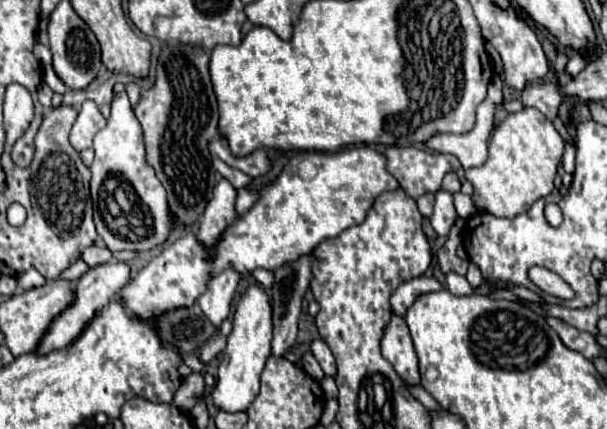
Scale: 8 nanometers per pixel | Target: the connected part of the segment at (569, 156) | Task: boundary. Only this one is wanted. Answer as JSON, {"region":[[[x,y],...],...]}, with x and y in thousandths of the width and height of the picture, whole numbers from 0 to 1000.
{"region":[[[934,333],[931,338],[931,357],[928,357],[928,389],[931,389],[931,399],[934,403],[941,403],[944,399],[944,389],[947,389],[947,333]]]}

